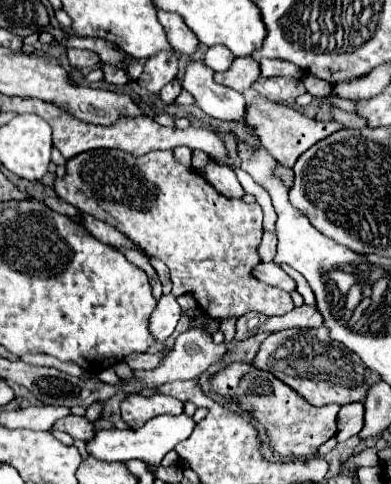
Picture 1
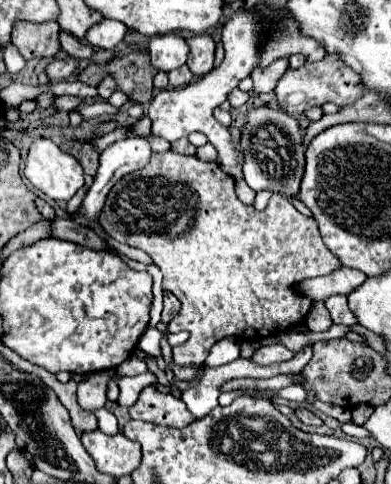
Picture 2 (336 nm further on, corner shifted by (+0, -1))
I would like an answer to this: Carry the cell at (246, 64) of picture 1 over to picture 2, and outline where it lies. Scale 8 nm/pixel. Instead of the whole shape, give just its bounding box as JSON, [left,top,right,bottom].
[251,59,289,93]

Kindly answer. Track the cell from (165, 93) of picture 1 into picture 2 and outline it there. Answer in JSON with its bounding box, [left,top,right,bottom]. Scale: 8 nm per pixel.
[169,65,193,87]

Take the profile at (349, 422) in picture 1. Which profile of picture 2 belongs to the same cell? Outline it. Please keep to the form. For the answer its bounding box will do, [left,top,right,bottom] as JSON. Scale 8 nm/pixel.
[351,405,373,425]

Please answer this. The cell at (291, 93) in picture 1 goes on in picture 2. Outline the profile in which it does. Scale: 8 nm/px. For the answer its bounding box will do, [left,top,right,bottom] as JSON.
[275,55,361,115]

